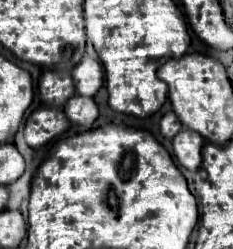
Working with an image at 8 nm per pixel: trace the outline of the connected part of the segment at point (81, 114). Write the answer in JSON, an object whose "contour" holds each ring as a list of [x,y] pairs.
{"contour":[[[74,95],[68,99],[66,107],[64,107],[66,117],[82,127],[92,127],[92,123],[98,117],[98,107],[94,103],[92,97],[82,97],[82,95]]]}

